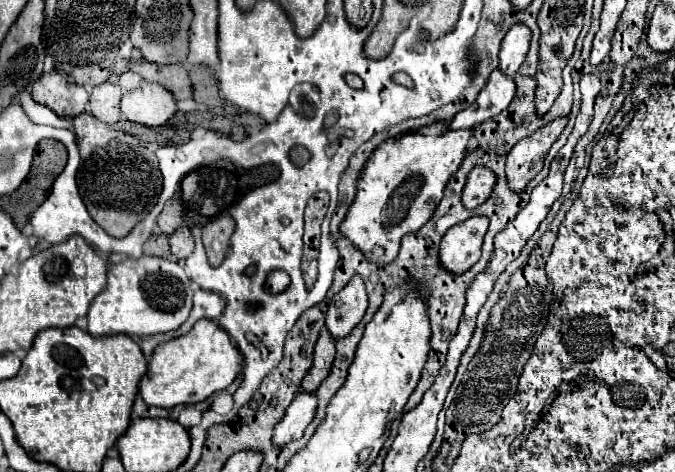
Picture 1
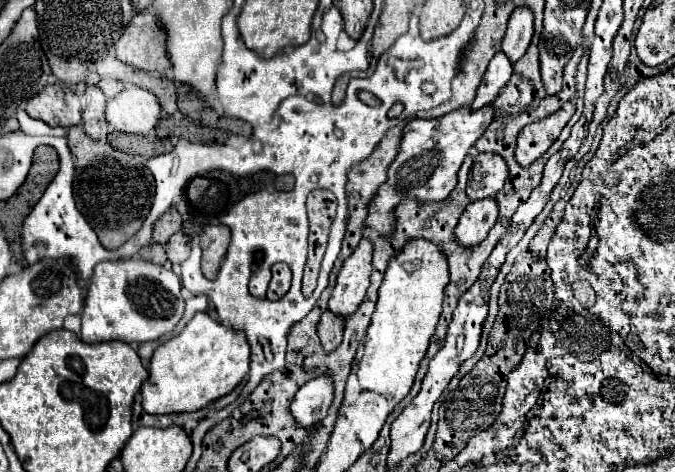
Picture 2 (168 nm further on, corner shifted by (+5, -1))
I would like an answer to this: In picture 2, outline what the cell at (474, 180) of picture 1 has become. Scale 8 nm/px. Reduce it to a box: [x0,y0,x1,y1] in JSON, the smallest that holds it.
[467,152,509,200]

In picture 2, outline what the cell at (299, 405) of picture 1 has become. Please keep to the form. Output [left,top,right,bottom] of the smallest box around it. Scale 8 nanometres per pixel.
[291,374,333,428]

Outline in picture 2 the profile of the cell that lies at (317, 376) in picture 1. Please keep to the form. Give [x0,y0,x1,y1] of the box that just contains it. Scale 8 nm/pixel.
[317,310,345,352]

